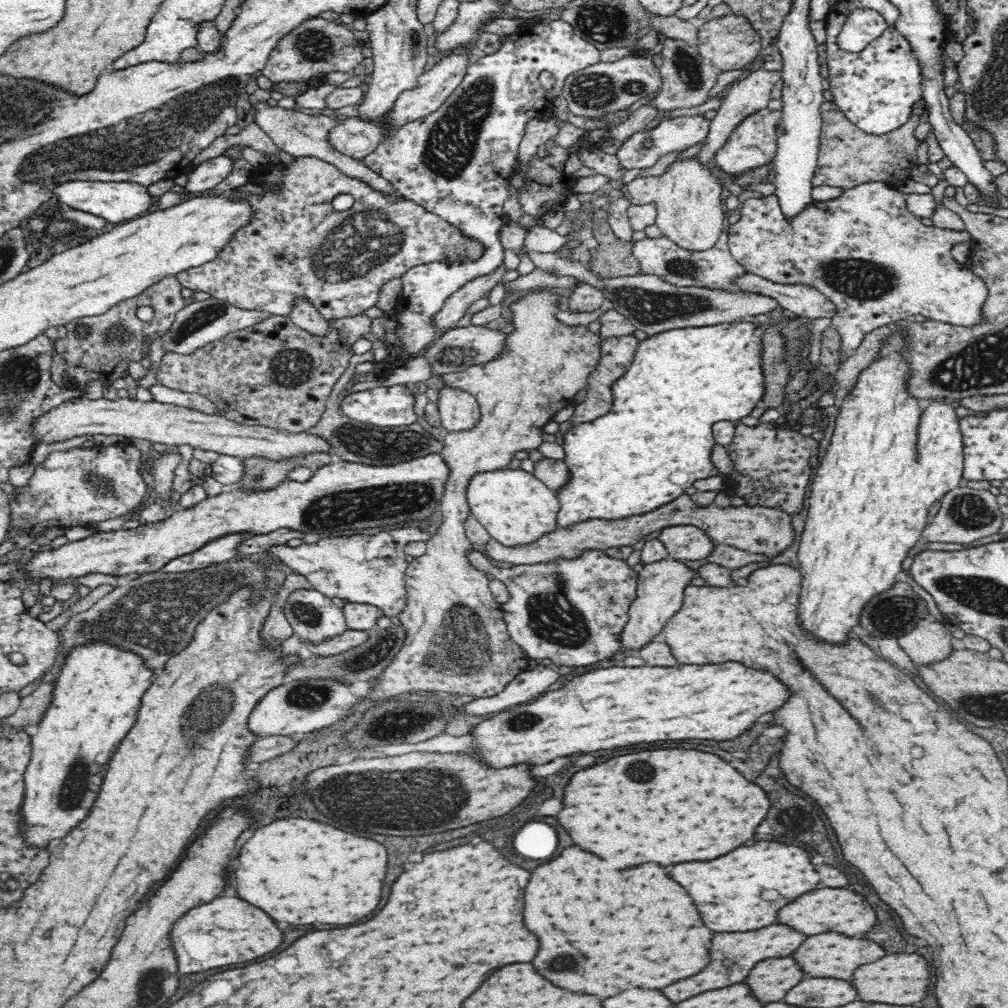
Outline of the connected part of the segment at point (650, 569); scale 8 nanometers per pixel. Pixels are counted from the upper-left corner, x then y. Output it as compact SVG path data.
M672 558L645 564L639 571L636 598L629 606L629 621L619 634L619 641L626 650L636 650L652 642L665 624L681 609L683 590L697 577L697 570L690 569L683 561Z

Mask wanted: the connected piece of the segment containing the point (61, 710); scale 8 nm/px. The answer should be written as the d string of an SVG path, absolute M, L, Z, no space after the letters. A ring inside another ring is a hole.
M92 640L90 644L78 644L68 652L59 676L55 680L56 684L52 703L44 714L42 721L37 724L36 734L31 736L32 754L23 776L25 791L20 807L22 821L24 821L23 839L26 844L31 844L35 848L46 848L51 840L54 840L54 838L64 838L73 827L78 826L84 818L88 817L88 812L92 808L98 792L100 792L107 764L110 762L112 756L115 756L116 752L118 752L120 741L130 732L134 723L136 723L140 706L142 706L143 696L148 691L148 688L150 688L153 678L153 672L149 668L146 668L144 658L138 656L135 652L112 646L107 643L107 640Z

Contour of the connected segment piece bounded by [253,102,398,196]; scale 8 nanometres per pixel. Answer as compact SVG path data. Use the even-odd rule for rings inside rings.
M258 102L258 104L253 106L253 122L260 126L260 128L272 138L283 154L288 152L288 154L294 157L311 156L318 158L324 162L333 164L346 176L363 180L366 184L369 184L370 188L374 188L378 192L389 194L389 196L394 196L394 194L398 193L396 187L394 187L390 181L372 171L371 168L368 168L368 165L364 164L364 161L346 156L330 145L328 142L328 132L332 130L332 127L341 122L338 116L329 117L322 114L308 115L302 111L294 111L294 109L286 109L278 105L272 107L266 102Z

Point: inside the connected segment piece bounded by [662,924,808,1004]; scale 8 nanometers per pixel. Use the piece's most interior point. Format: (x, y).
(742, 950)

